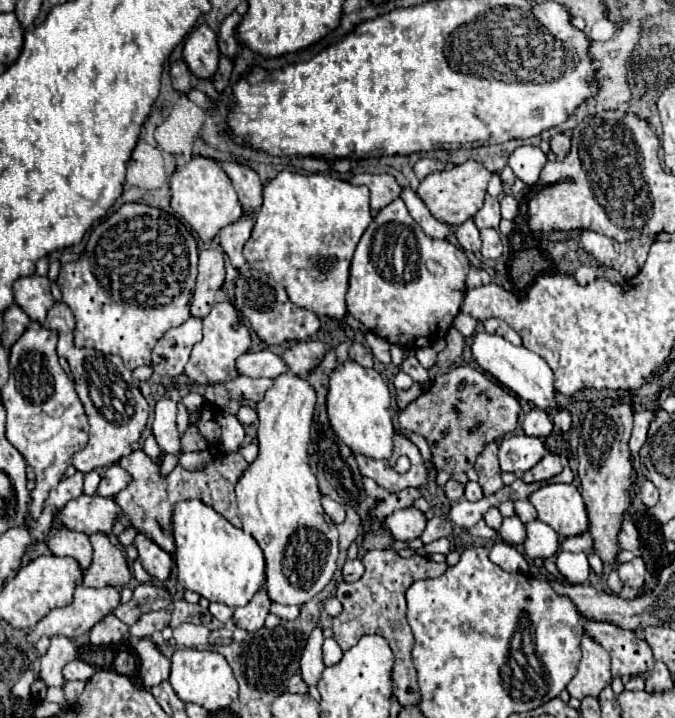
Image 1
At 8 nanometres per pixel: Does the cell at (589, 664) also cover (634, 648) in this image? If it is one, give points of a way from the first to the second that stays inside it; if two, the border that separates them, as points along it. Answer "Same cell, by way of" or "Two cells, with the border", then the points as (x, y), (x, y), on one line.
Two cells, with the border (585, 634), (593, 636), (610, 654), (613, 678)

